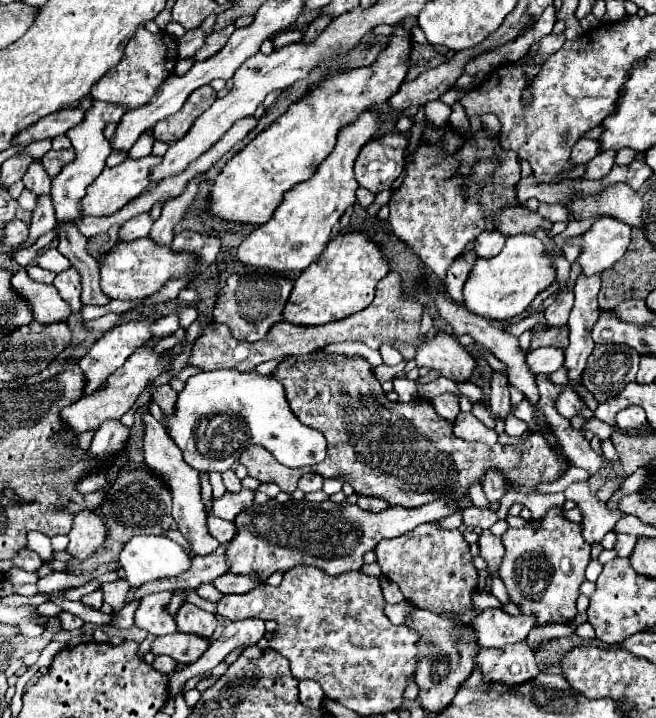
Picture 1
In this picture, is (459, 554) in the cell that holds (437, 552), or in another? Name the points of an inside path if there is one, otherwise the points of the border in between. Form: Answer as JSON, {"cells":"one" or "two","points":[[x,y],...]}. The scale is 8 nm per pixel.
{"cells":"one","points":[[455,552]]}

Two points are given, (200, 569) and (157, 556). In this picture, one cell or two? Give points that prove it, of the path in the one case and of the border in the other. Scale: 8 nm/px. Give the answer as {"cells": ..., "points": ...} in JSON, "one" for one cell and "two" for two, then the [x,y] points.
{"cells":"two","points":[[135,600],[133,592],[139,586],[144,585],[144,583],[157,581],[159,578],[178,577],[179,574],[185,573],[192,562],[192,556]]}

